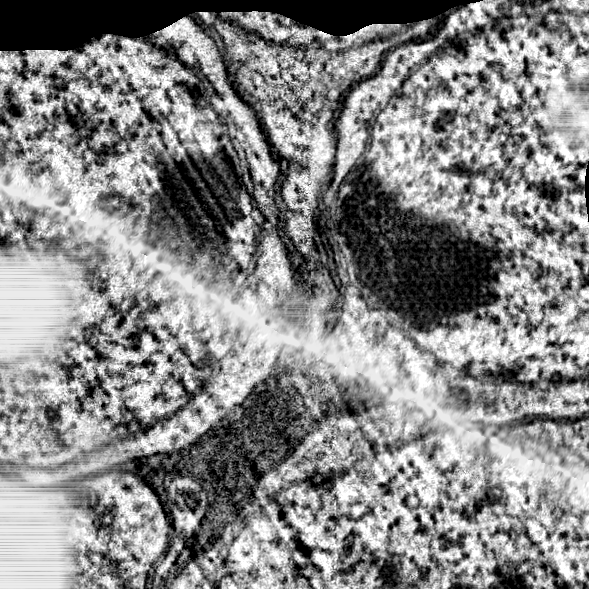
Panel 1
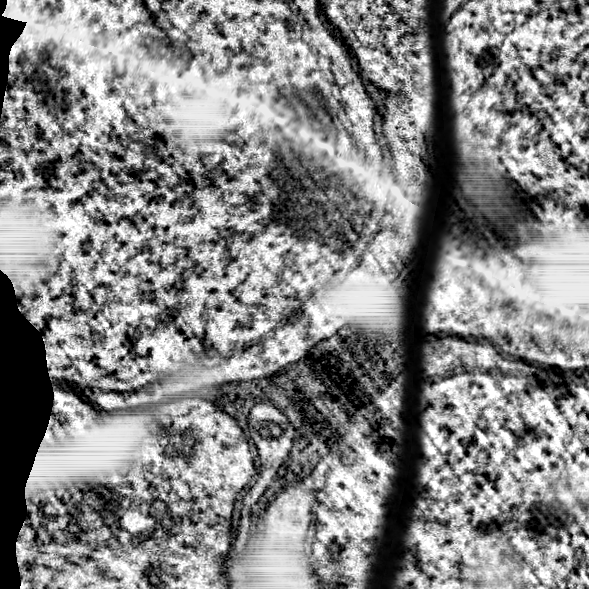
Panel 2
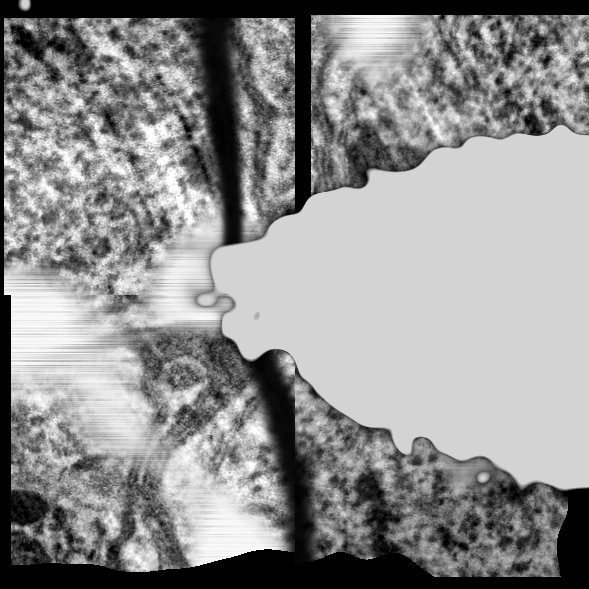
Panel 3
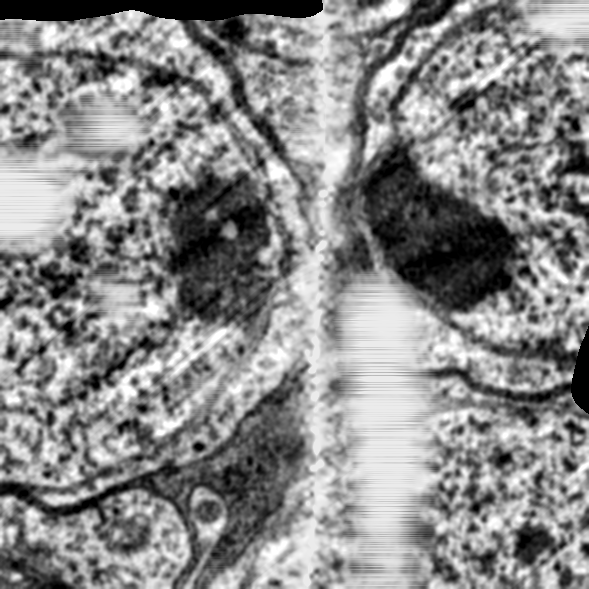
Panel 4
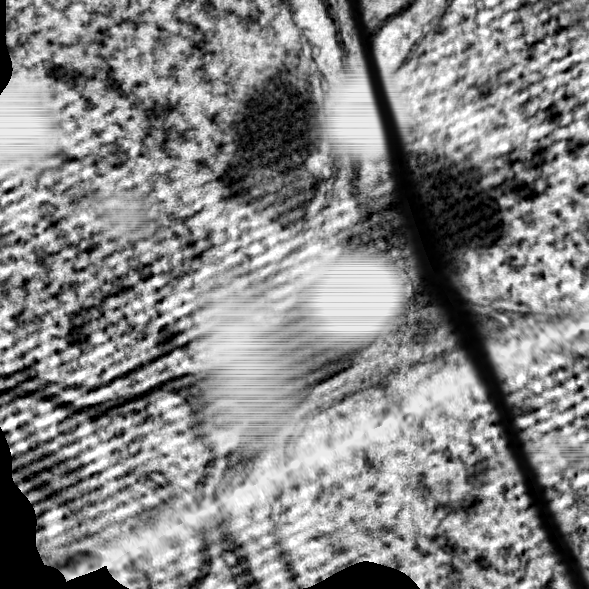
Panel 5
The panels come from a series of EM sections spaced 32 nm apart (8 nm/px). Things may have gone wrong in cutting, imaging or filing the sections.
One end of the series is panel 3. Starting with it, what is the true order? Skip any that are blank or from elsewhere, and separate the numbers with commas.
3, 5, 1, 2, 4

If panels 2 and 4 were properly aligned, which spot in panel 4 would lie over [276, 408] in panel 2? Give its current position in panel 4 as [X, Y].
[211, 490]

